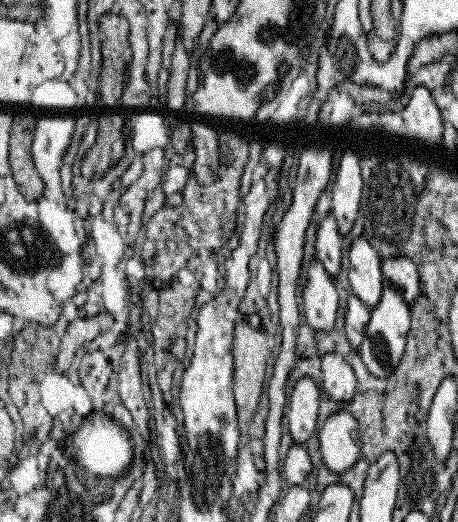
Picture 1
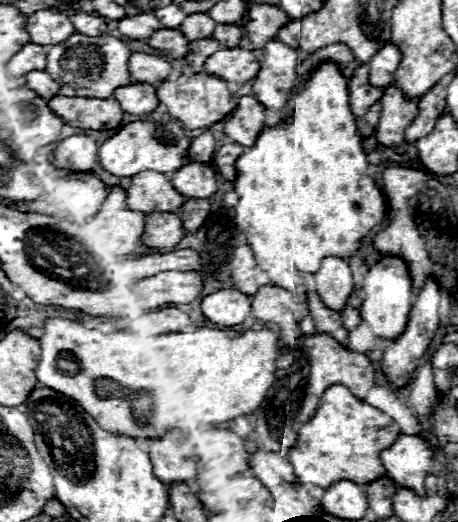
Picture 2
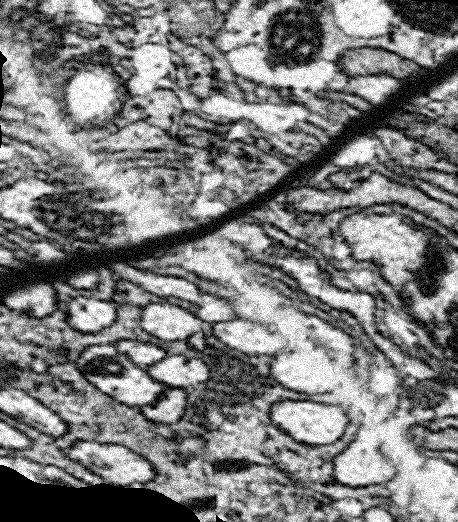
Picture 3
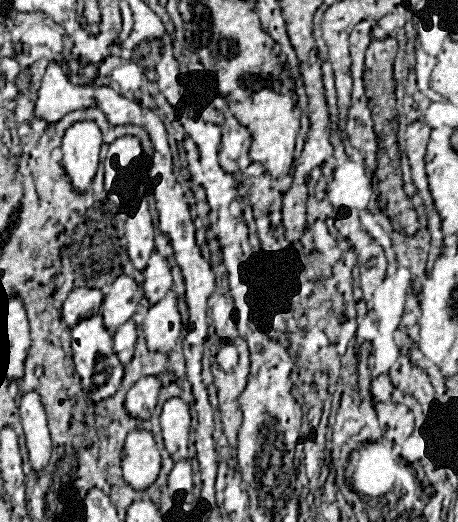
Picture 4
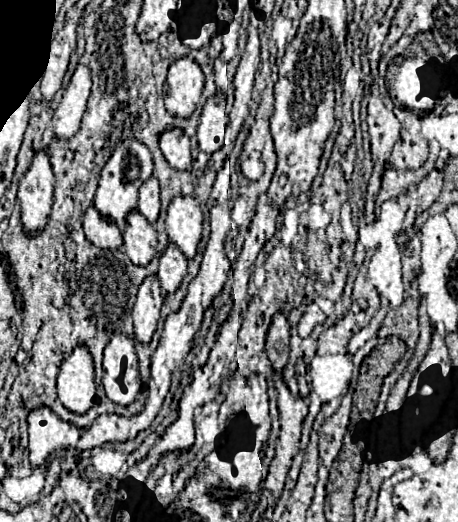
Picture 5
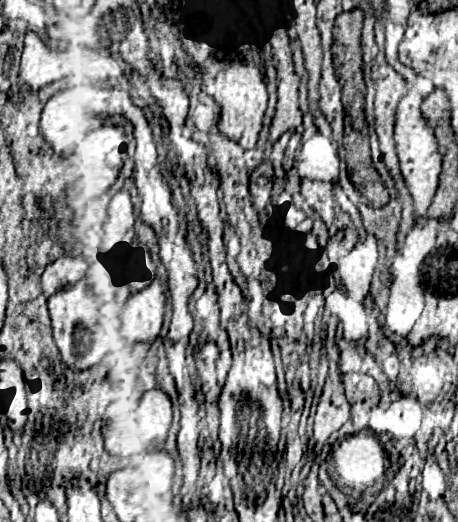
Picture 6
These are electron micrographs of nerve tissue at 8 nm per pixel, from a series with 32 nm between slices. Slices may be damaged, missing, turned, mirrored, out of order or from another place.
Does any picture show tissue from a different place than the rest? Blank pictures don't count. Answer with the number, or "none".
2

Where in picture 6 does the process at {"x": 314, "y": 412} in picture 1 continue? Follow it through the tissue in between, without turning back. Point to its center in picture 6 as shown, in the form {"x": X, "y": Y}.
{"x": 155, "y": 408}

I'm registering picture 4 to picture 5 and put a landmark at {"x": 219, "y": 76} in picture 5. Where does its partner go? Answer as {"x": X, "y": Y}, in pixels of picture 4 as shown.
{"x": 175, "y": 472}

